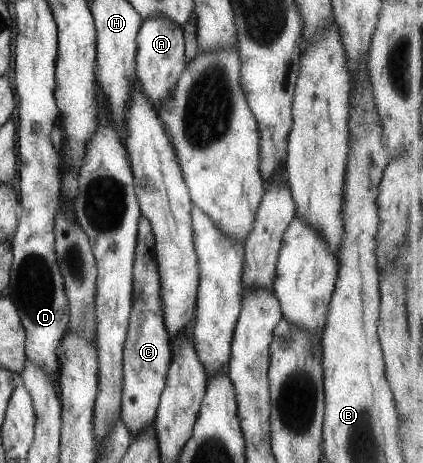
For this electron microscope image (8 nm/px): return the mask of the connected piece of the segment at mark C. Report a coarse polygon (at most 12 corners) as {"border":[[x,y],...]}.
{"border":[[139,217],[120,417],[153,418],[171,358],[149,221]]}

